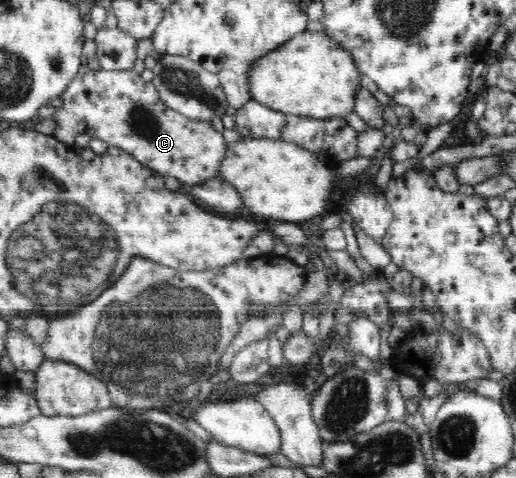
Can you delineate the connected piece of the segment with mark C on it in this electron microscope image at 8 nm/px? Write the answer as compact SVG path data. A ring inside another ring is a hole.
M89 70L84 76L77 75L69 88L61 94L63 106L57 108L54 138L63 145L71 147L76 137L81 134L105 142L108 147L116 147L129 153L141 164L162 175L173 176L181 184L200 185L207 179L217 177L219 165L229 144L223 134L215 130L209 121L200 121L185 117L183 114L168 108L159 97L152 83L145 82L140 74L131 70Z

